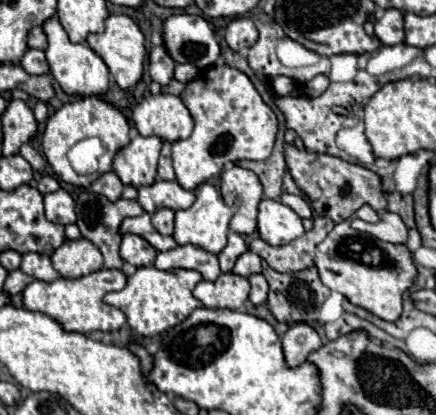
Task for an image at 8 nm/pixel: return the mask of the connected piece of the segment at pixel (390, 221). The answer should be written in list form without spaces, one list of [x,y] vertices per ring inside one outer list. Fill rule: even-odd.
[[[386,212],[378,224],[368,224],[364,220],[354,218],[352,228],[366,232],[382,242],[390,242],[390,244],[406,244],[406,238],[408,238],[408,230],[406,230],[402,218],[392,212]]]

